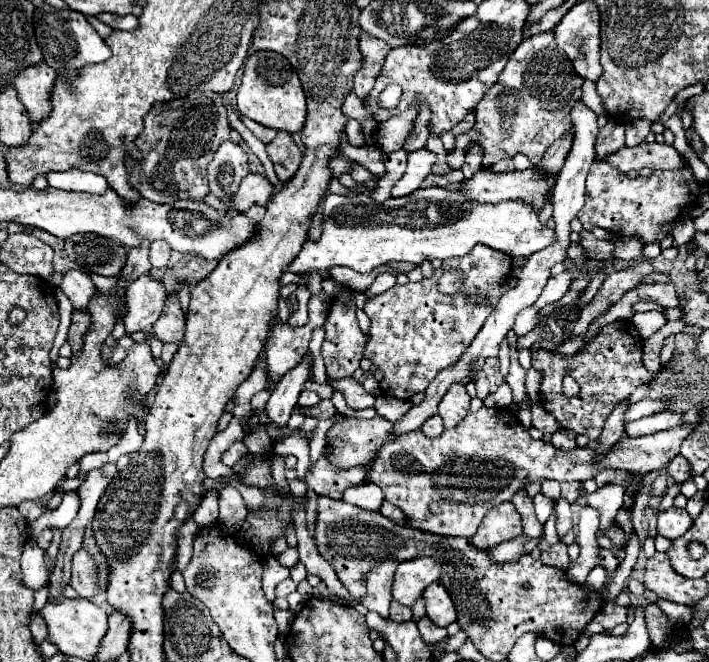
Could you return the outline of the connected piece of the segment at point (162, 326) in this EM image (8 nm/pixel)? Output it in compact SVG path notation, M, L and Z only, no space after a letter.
M172 293L166 299L164 313L154 323L154 335L162 343L180 343L184 339L184 323L186 323L184 311L180 309L176 293Z

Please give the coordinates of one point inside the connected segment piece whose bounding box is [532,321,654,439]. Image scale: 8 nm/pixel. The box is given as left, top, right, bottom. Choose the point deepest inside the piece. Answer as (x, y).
(610, 368)

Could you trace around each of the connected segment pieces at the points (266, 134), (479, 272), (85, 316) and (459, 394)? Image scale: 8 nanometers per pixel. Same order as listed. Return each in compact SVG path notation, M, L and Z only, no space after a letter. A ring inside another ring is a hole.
M242 117L242 123L262 141L262 143L270 143L274 137L276 137L276 131L274 129L266 129L266 127L260 127L260 123L248 119L248 117Z
M476 245L464 257L452 257L442 263L430 279L418 283L394 285L388 291L366 301L366 315L370 317L370 339L364 349L364 357L384 373L380 387L386 395L410 401L420 391L426 391L430 381L446 367L460 361L464 349L472 343L480 325L488 319L496 307L502 287L512 273L512 261L504 253L496 253L486 245ZM446 269L464 271L464 289L454 297L446 297L438 291L438 279Z
M74 311L72 313L72 325L68 329L68 337L66 341L72 345L72 351L78 353L82 347L82 337L90 327L90 313L86 311Z
M464 383L452 385L452 389L448 389L448 393L438 405L438 415L444 419L444 427L446 429L456 427L468 415L468 407L470 407L470 397L464 389Z

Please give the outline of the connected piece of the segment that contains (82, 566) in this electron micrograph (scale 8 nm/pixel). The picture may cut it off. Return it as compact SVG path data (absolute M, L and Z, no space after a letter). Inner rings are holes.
M80 549L72 559L72 581L70 585L82 599L92 599L98 593L98 575L96 563L86 549Z

